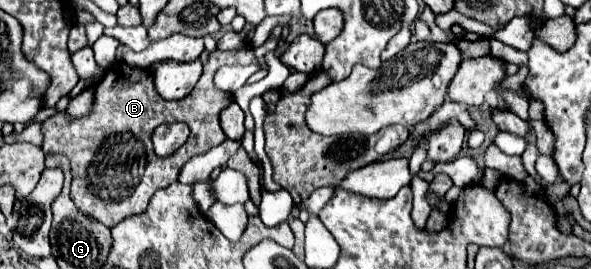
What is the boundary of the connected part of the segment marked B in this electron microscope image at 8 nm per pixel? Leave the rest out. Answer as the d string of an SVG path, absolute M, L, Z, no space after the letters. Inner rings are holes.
M252 50L212 52L194 90L178 102L170 102L158 96L148 70L132 68L124 62L112 64L104 78L96 84L94 112L90 112L90 116L84 116L82 120L70 120L62 110L42 122L44 154L64 154L70 160L70 198L74 200L74 206L108 228L114 228L120 220L132 214L142 214L150 196L156 190L176 182L178 172L192 156L208 152L226 138L220 128L220 112L230 106L232 98L212 84L216 70L222 64L232 66L254 62L256 58ZM176 120L182 120L190 126L190 138L182 150L176 150L170 158L158 158L152 150L152 130L160 124Z

